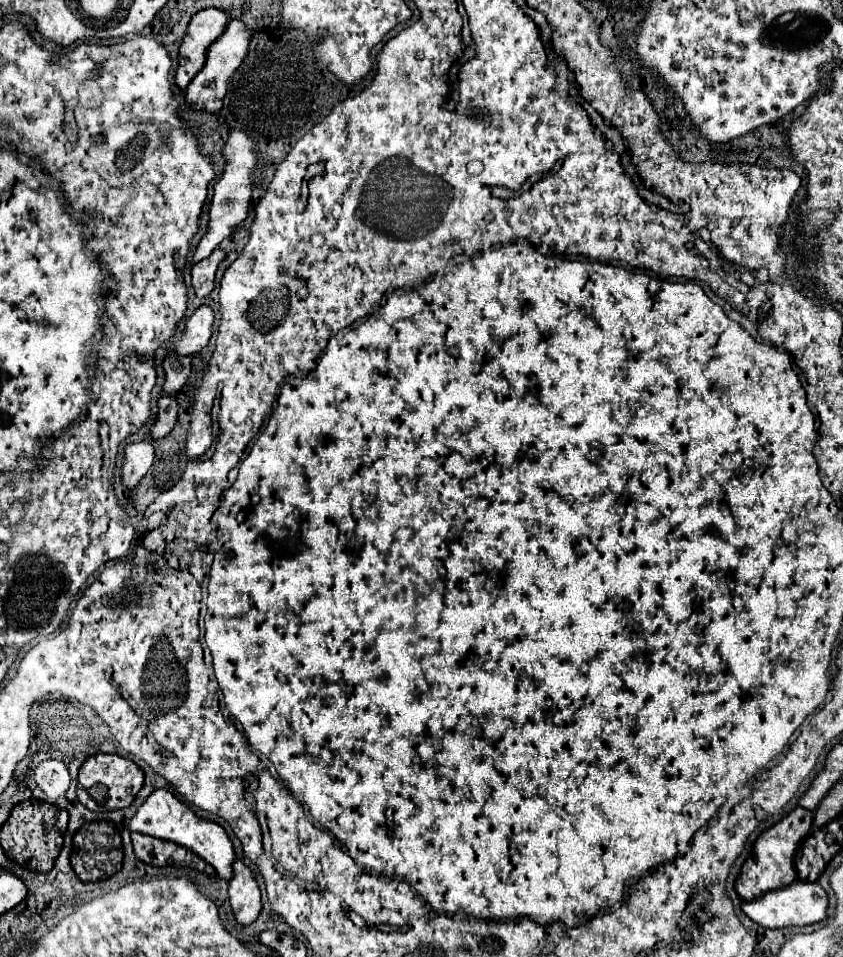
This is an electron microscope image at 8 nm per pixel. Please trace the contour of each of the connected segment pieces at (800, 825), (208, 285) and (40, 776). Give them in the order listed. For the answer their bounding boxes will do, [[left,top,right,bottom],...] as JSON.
[[736,807,814,901],[192,247,226,297],[34,759,70,797]]

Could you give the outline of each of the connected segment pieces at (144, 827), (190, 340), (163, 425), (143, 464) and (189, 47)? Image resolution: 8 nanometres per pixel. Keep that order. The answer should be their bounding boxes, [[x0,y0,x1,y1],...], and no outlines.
[[130,789,234,881],[176,305,214,355],[152,395,178,439],[122,441,154,489],[176,7,230,89]]

